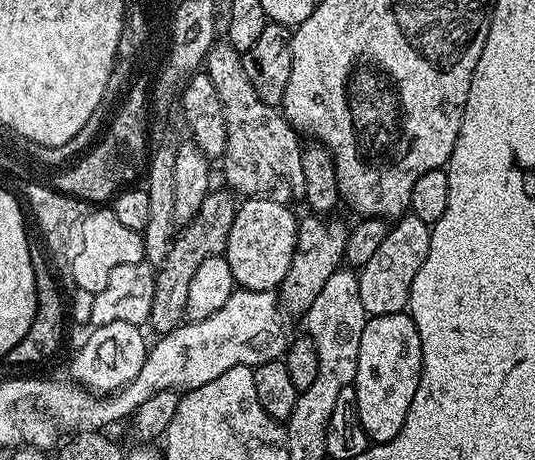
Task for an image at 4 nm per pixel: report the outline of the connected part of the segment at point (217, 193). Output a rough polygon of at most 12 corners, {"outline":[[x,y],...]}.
{"outline":[[215,188],[178,231],[153,288],[150,329],[187,318],[189,284],[226,251],[237,198]]}

